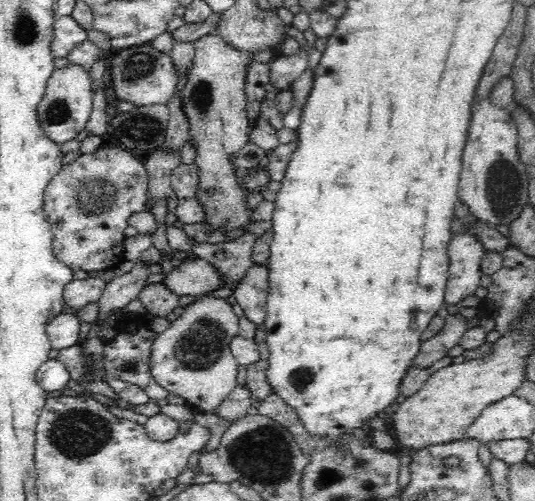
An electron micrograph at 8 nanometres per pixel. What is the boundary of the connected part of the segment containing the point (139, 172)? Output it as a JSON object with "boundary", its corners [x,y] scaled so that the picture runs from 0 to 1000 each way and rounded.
{"boundary":[[[193,285],[181,301],[176,305],[151,307],[146,317],[135,321],[133,325],[123,325],[110,339],[108,345],[93,359],[93,365],[86,367],[82,389],[80,389],[80,419],[84,421],[84,431],[88,433],[90,445],[93,447],[95,459],[99,461],[101,471],[101,503],[103,513],[108,513],[127,533],[133,533],[135,539],[157,539],[163,545],[176,547],[185,539],[202,539],[211,537],[215,531],[221,531],[226,523],[234,519],[236,507],[236,475],[232,467],[232,457],[239,453],[243,435],[256,425],[265,425],[265,421],[284,421],[288,413],[288,395],[280,391],[280,347],[273,337],[269,325],[262,321],[258,311],[239,301],[237,297],[228,295],[228,291],[215,291],[209,285]]]}

